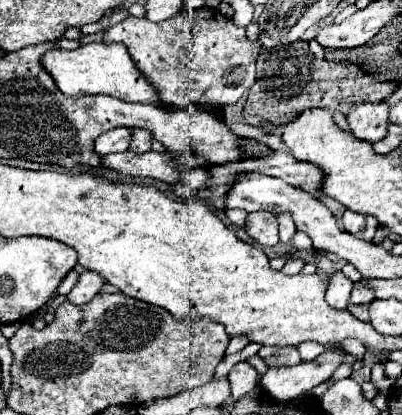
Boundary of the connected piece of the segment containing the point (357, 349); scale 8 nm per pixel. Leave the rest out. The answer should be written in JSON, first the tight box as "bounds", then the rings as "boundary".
{"bounds":[341,339,366,360],"boundary":[[[348,339],[342,342],[341,346],[350,354],[350,356],[354,356],[356,360],[362,360],[362,356],[366,353],[366,349],[362,342],[356,339]]]}

